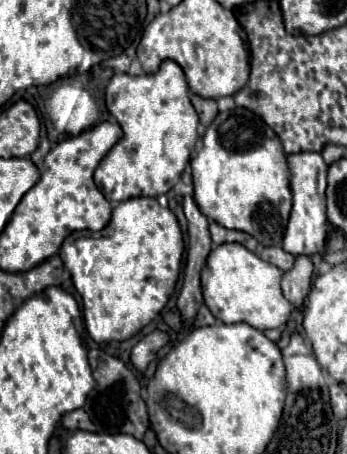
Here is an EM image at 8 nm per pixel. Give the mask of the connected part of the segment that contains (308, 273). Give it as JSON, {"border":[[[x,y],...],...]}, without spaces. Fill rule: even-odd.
{"border":[[[296,257],[296,263],[290,271],[284,273],[282,277],[282,291],[284,297],[296,307],[300,309],[304,305],[304,299],[308,297],[310,285],[312,285],[312,261],[308,257]]]}

